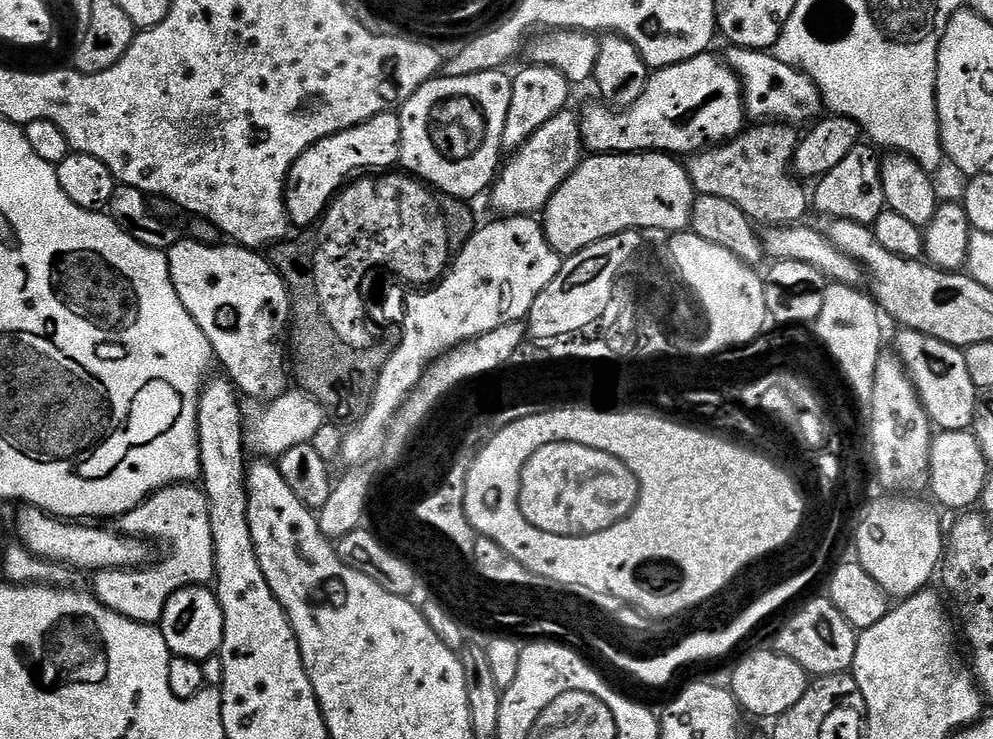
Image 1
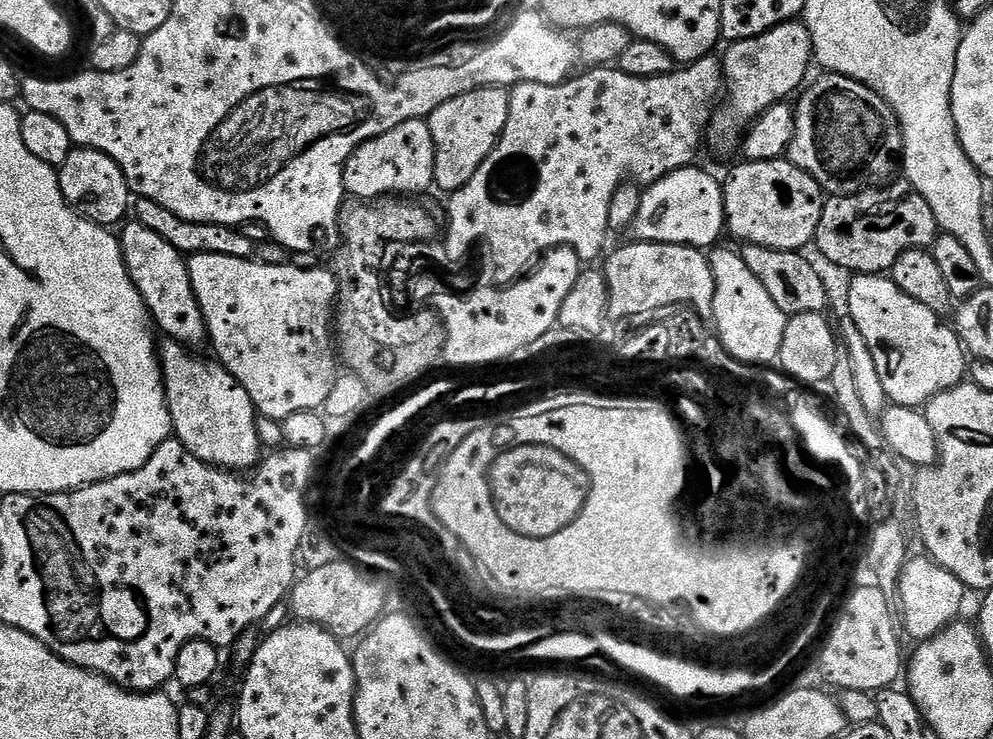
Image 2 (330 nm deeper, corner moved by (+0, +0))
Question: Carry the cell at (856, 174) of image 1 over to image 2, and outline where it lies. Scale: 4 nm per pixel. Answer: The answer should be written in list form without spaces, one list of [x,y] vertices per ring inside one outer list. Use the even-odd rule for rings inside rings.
[[[903,178],[897,180],[897,184],[888,182],[883,186],[865,188],[852,196],[825,199],[815,242],[831,262],[844,266],[853,274],[884,274],[891,270],[902,254],[906,254],[906,250],[931,249],[940,232],[940,223],[934,218],[934,210],[930,210],[930,202],[926,202],[926,198],[922,198],[922,194],[918,194],[912,184]]]

